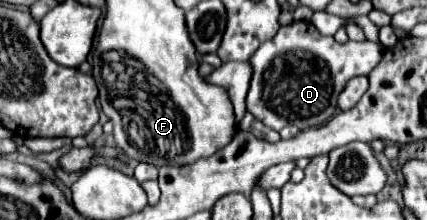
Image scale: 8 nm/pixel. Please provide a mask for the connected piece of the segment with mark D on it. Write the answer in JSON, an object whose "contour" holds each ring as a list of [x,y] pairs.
{"contour":[[[291,22],[281,26],[273,40],[257,48],[249,60],[253,66],[247,110],[273,130],[295,124],[299,130],[325,124],[337,110],[337,98],[345,84],[361,74],[369,74],[383,56],[383,46],[375,42],[339,44],[333,36],[323,36],[311,22]]]}

